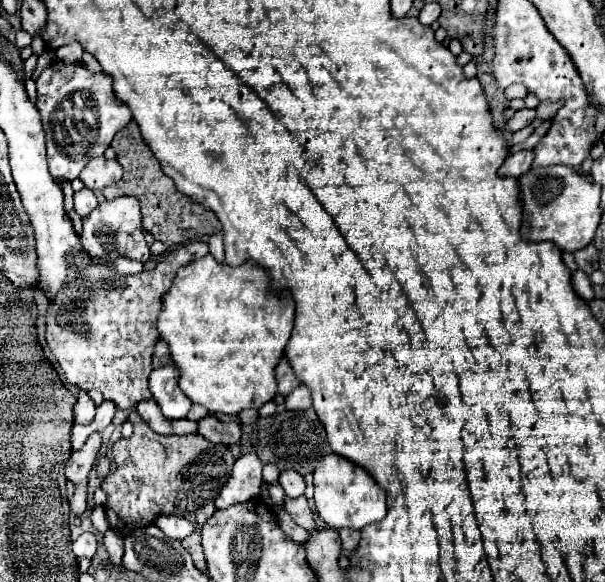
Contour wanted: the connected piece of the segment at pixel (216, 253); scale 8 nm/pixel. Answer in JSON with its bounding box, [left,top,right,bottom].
[207,234,223,264]

